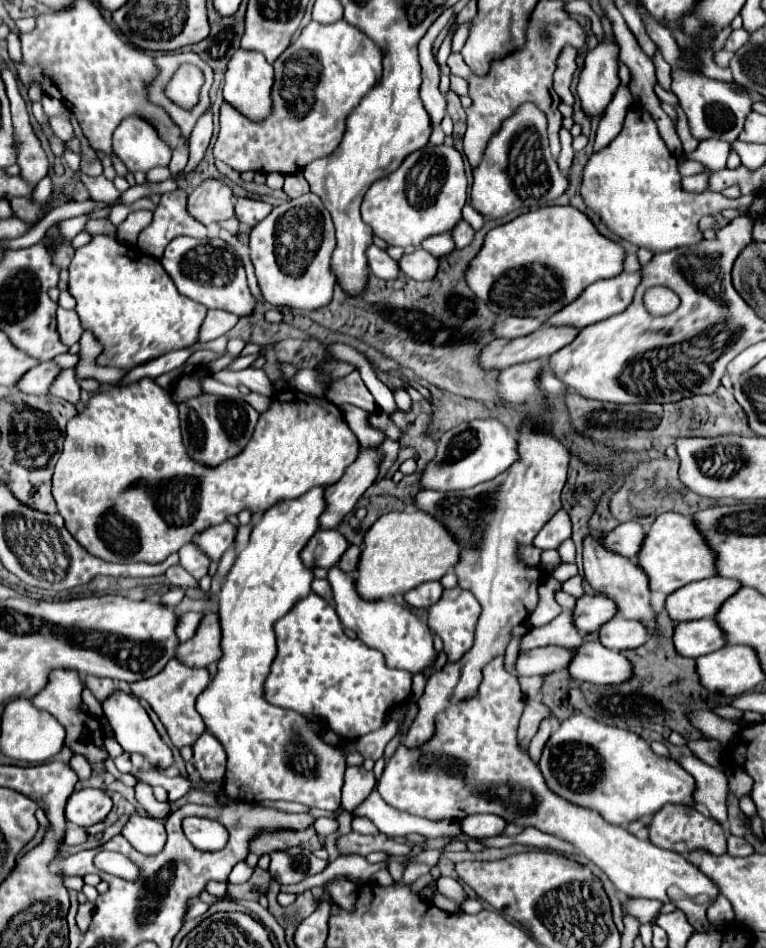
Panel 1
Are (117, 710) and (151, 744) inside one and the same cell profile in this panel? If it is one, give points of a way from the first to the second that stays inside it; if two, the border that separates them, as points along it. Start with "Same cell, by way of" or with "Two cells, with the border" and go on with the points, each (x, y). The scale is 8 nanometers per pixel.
Same cell, by way of (128, 732)

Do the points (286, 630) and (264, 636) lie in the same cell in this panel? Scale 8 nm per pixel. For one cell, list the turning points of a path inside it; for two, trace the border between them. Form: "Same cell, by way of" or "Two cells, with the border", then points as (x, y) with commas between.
Two cells, with the border (272, 663), (277, 655), (274, 625), (283, 616), (286, 616), (287, 612), (290, 612), (295, 604)

